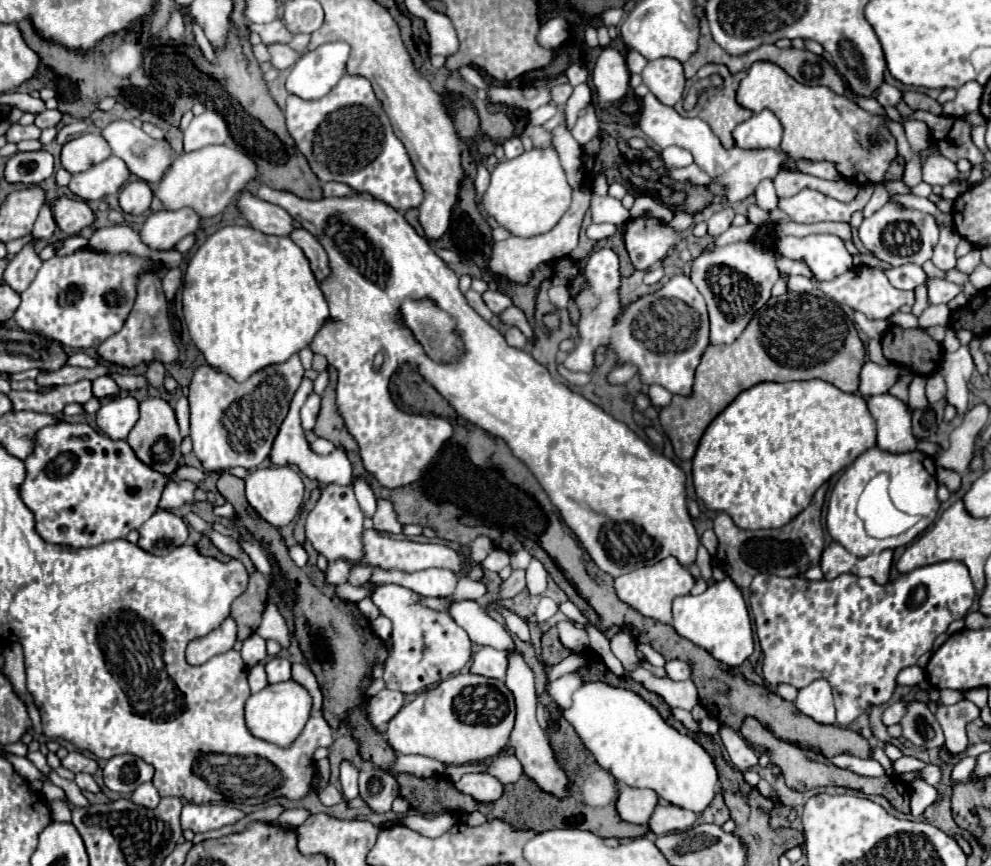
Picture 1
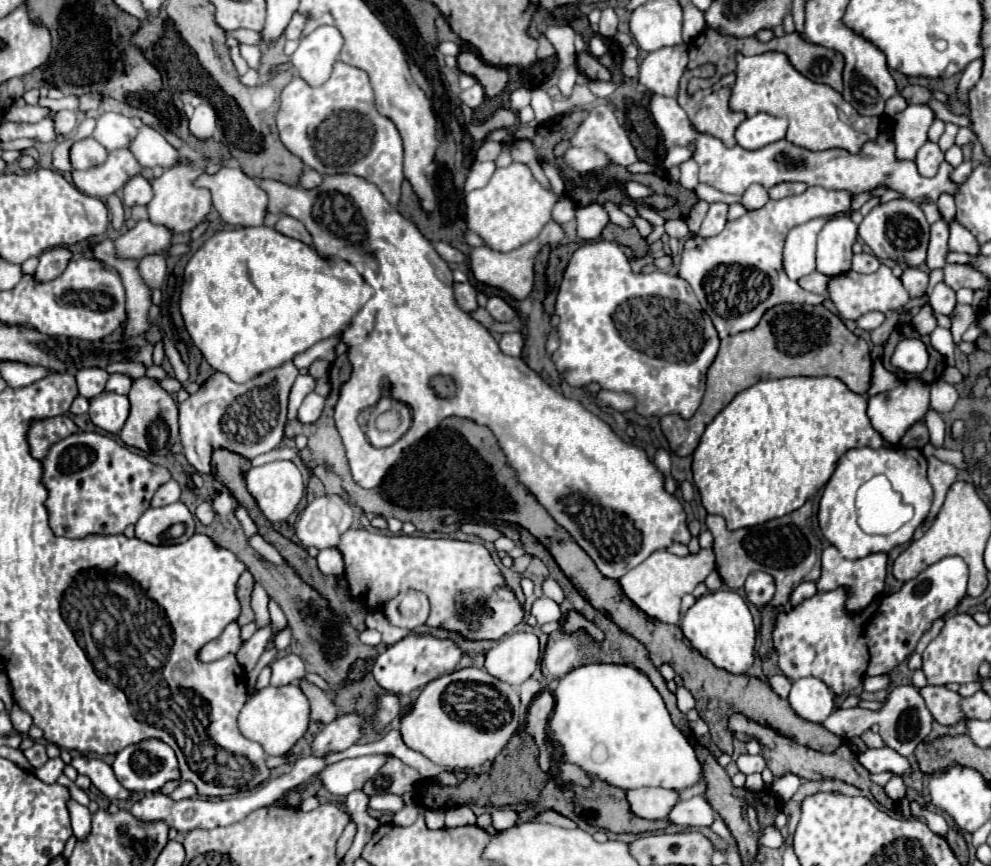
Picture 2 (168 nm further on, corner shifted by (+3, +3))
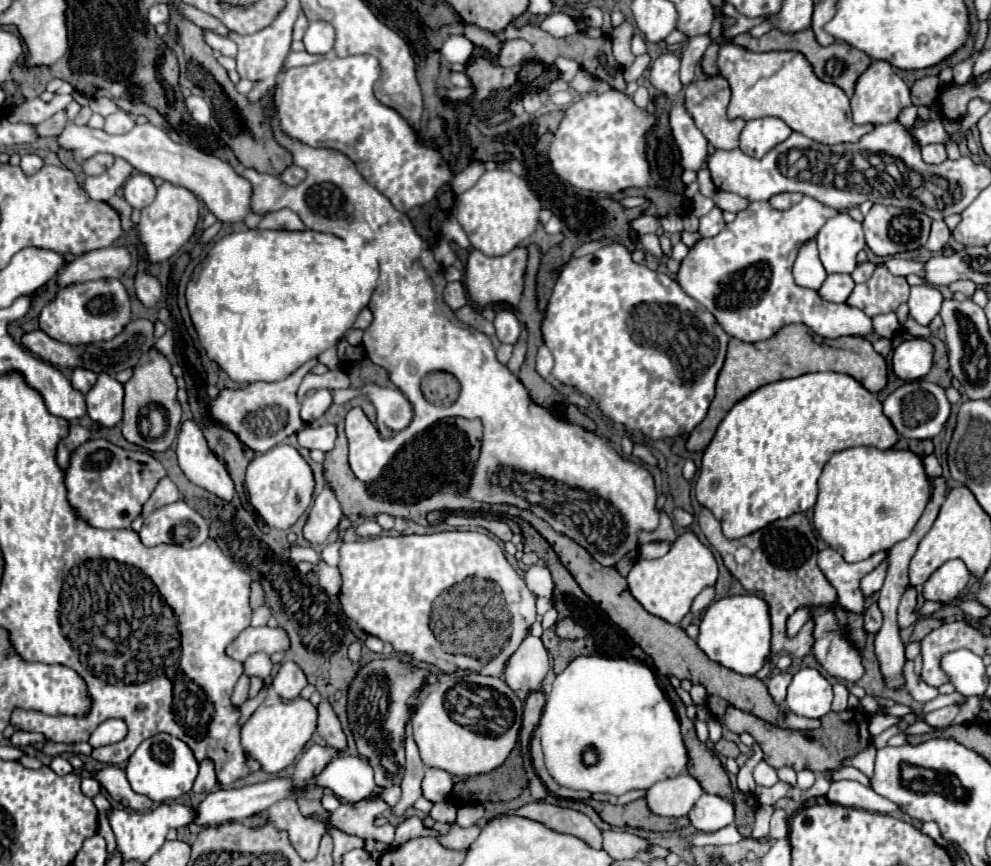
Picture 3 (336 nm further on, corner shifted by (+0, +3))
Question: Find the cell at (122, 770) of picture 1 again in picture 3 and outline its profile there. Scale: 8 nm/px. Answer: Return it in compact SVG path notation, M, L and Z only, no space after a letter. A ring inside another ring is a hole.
M157 733L149 739L145 739L137 751L129 757L125 773L127 773L127 781L131 785L131 789L135 793L141 793L145 797L149 797L151 801L163 803L163 801L173 801L179 795L191 791L191 785L197 777L199 765L191 753L191 749L187 749L187 745L167 733Z

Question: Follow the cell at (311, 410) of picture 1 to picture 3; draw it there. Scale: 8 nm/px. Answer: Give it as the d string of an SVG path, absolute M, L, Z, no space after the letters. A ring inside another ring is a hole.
M319 389L313 395L303 399L301 405L301 419L305 423L311 423L313 419L319 419L331 405L331 391L329 389Z

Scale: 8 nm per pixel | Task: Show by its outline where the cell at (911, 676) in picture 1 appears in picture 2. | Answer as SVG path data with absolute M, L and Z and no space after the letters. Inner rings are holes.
M890 675L884 677L868 677L868 681L864 681L862 689L864 691L880 691L880 689L888 689L890 685Z

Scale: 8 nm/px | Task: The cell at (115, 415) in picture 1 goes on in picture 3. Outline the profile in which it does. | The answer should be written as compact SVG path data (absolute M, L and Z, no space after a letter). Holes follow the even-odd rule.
M101 373L85 399L87 413L93 421L105 427L115 427L123 419L123 385L111 375Z

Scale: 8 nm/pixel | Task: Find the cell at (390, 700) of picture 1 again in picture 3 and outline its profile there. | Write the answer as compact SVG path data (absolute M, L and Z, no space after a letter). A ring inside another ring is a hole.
M311 745L297 761L295 773L291 775L293 781L299 781L299 787L303 787L303 781L311 781L311 777L315 777L315 773L321 773L325 765L337 755L339 749L331 745Z

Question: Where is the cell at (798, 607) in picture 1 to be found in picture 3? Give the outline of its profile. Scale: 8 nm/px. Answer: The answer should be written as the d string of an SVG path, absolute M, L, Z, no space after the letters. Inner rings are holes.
M951 559L943 563L923 585L925 601L939 601L943 605L951 603L959 597L959 593L967 587L971 573L961 559Z

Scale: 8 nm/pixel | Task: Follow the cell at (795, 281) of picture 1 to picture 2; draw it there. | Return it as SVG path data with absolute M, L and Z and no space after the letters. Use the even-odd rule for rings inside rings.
M818 271L810 273L808 277L802 277L798 283L810 293L820 293L820 295L828 293L828 275L822 275Z

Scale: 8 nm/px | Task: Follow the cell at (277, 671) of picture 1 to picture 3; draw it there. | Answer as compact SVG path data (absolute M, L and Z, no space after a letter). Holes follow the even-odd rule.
M293 661L281 663L277 675L273 677L273 691L281 699L295 699L295 697L299 697L299 693L301 693L301 689L305 685L307 685L307 677L305 677L303 669L299 669L299 665L295 665Z

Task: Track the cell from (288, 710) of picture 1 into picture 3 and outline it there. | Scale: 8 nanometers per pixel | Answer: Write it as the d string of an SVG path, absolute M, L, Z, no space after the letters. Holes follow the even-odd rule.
M269 693L269 697L245 721L241 729L241 745L253 759L257 759L263 765L263 771L277 773L287 765L291 765L303 753L315 727L317 727L317 709L311 701L303 697L287 701L275 693Z

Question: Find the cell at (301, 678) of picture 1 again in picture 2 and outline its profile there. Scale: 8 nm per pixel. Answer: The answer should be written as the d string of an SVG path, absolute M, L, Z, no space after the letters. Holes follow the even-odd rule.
M306 679L300 681L300 687L302 687L304 695L306 695L308 701L310 701L310 719L312 719L312 721L324 723L324 725L336 721L338 709L336 709L336 705L332 703L332 699L328 697L326 691L318 689L316 685L308 683Z

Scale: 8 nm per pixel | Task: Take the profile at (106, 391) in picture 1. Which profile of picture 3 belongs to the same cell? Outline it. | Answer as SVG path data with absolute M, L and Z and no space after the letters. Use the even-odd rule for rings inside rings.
M75 369L75 371L73 371L71 385L73 385L77 391L87 393L95 383L97 383L97 373L87 371L87 369Z

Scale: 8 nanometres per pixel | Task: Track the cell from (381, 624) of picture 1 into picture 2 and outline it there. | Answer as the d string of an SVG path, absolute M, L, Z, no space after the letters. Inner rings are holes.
M366 629L366 631L360 633L360 641L362 641L364 645L368 645L368 647L378 647L378 643L380 643L380 631L376 631L376 629Z

